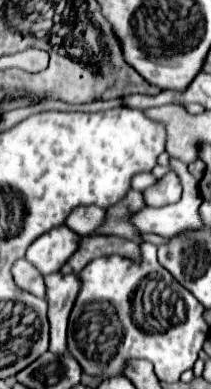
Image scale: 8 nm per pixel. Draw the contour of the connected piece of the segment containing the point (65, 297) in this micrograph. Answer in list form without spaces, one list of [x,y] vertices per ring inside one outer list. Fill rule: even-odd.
[[[52,273],[44,277],[48,297],[48,321],[50,321],[50,351],[56,355],[68,353],[66,349],[66,325],[68,315],[78,295],[80,283],[76,275]]]

